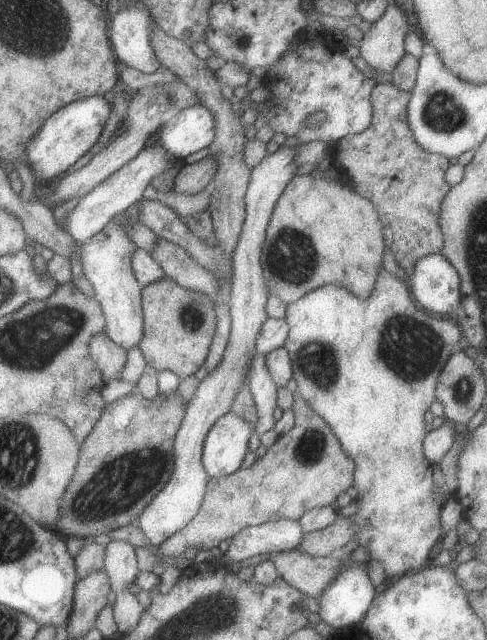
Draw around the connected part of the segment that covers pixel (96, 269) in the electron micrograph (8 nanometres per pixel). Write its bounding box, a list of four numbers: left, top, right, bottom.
[83,220,147,348]

